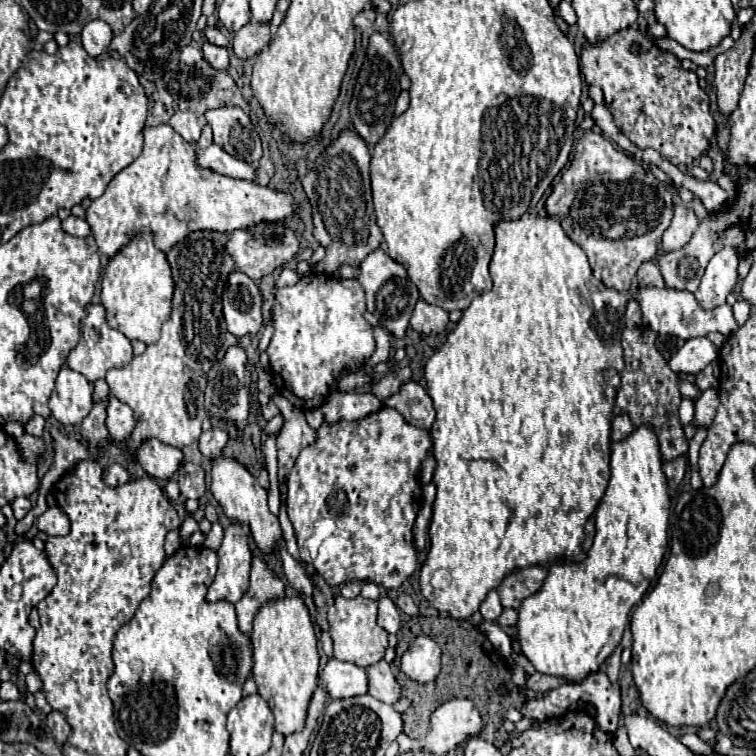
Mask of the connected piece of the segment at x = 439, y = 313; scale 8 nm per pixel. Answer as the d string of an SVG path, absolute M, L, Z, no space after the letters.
M425 299L417 301L411 315L411 327L417 333L425 333L425 335L441 333L447 323L449 323L449 315L445 309L441 309L439 305L431 305Z

